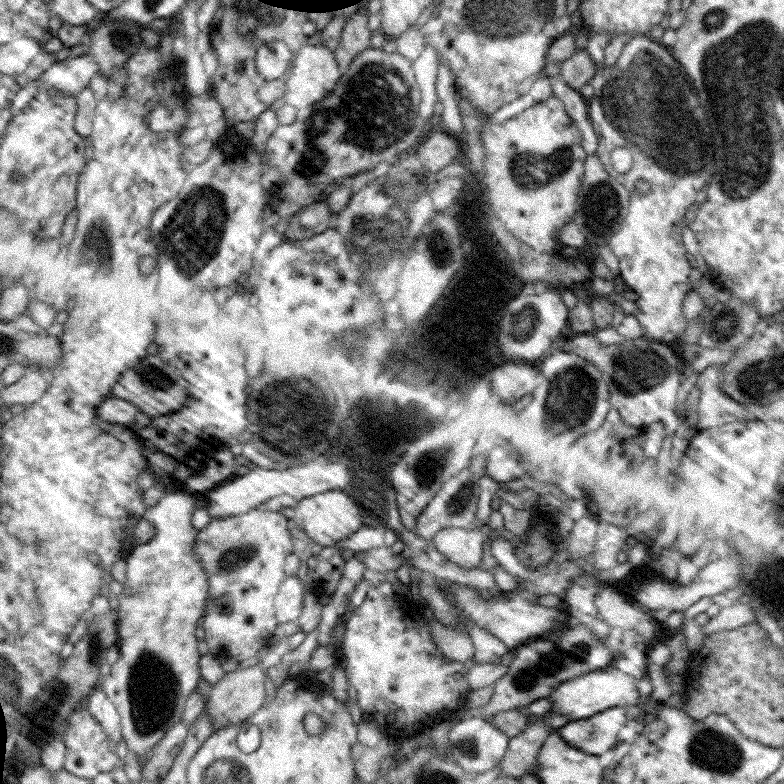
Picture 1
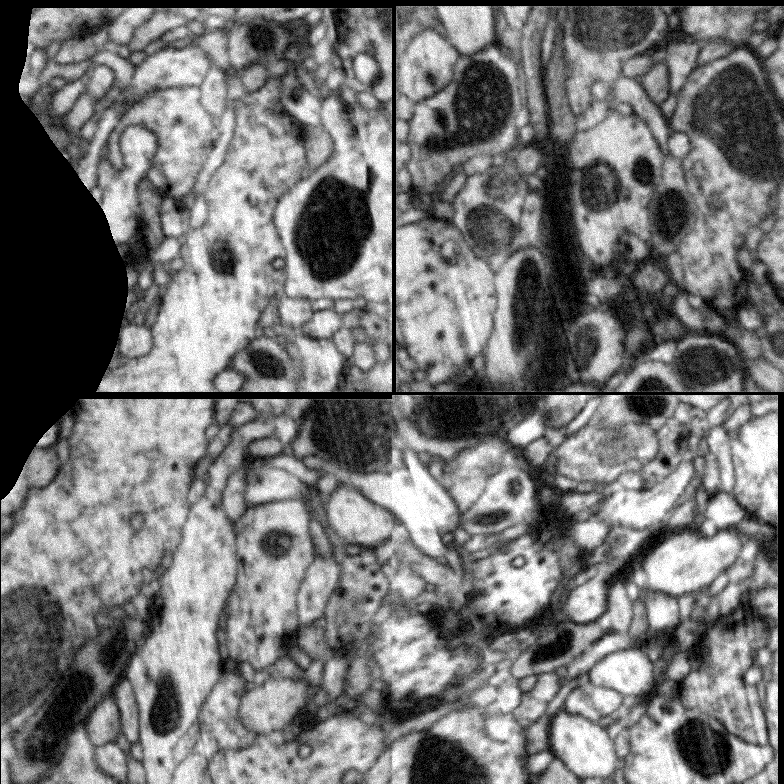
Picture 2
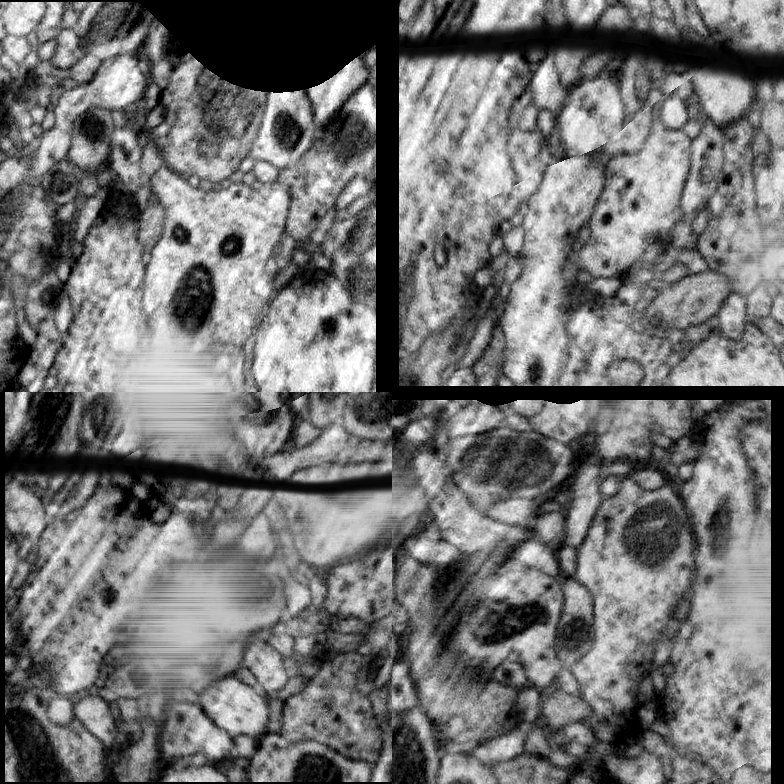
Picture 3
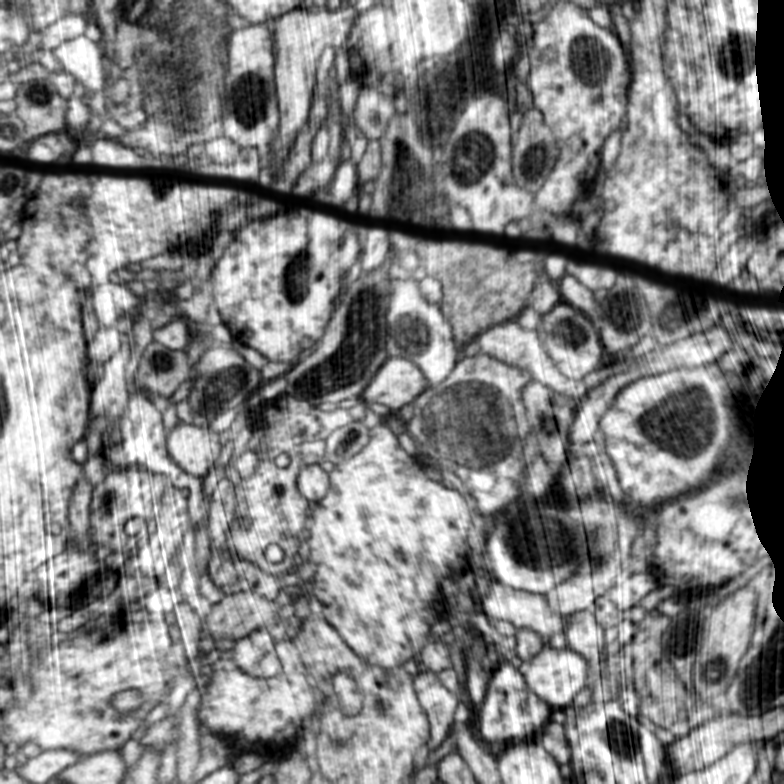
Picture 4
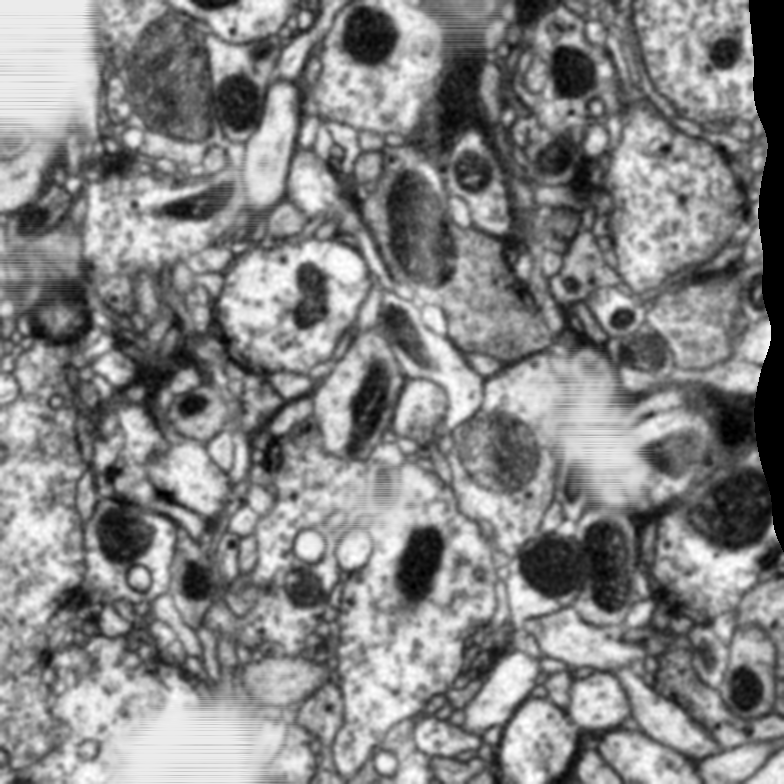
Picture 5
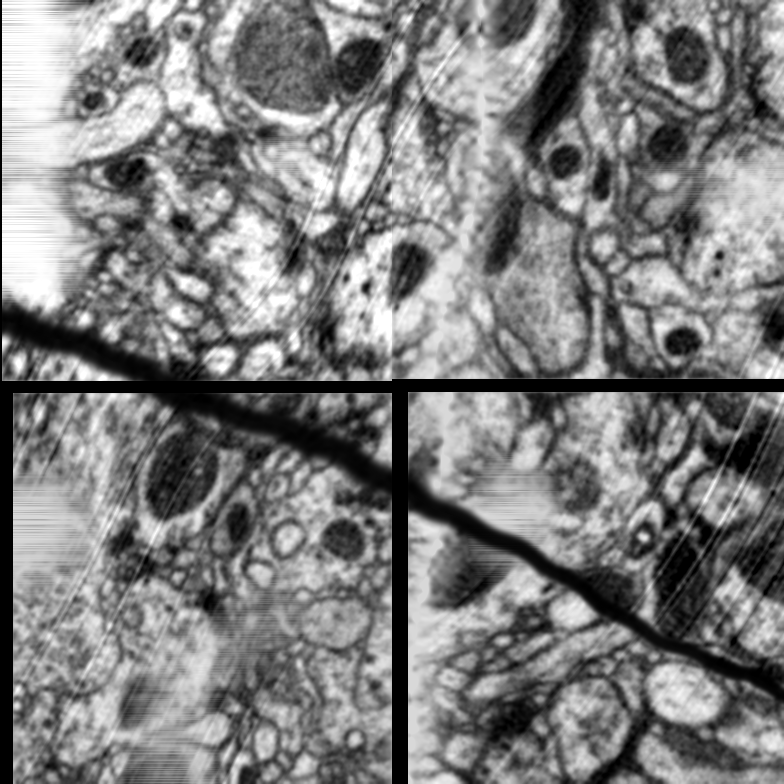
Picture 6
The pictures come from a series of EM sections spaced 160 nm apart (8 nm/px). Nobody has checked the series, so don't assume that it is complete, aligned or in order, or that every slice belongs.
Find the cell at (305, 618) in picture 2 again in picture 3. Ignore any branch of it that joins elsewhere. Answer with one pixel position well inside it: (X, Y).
(707, 156)

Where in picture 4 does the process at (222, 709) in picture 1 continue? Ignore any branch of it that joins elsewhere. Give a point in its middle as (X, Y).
(238, 614)

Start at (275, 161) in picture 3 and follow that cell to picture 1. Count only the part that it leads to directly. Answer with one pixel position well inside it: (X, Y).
(313, 76)

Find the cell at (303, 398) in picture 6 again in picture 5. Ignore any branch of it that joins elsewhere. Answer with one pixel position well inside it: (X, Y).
(200, 414)

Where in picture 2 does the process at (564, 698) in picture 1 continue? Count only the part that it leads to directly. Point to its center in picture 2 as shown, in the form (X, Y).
(627, 671)

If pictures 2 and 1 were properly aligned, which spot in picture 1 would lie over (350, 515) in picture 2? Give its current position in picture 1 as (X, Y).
(312, 506)

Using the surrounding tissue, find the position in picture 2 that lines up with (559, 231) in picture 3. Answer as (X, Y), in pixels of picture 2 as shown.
(195, 589)

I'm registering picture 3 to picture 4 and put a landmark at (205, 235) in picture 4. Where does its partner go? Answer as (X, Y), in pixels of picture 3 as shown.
(239, 303)

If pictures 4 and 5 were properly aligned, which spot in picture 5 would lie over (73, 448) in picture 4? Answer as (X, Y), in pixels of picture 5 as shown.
(84, 480)

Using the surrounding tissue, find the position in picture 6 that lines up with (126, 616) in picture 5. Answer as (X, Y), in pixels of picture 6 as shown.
(176, 562)

